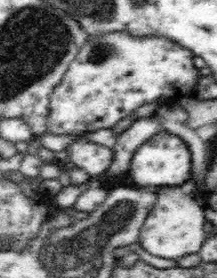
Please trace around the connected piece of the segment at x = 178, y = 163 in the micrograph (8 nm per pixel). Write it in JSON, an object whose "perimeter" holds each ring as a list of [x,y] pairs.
{"perimeter":[[[163,129],[135,150],[128,173],[133,179],[134,187],[181,186],[191,175],[191,152],[181,137]]]}

